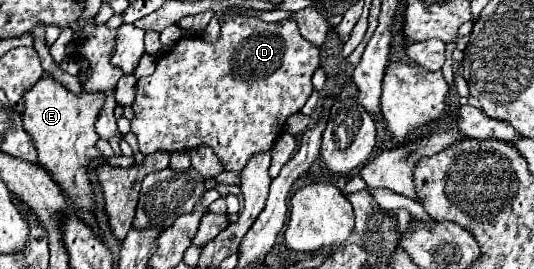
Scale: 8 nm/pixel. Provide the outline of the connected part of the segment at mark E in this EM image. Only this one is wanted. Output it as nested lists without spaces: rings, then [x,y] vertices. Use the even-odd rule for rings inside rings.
[[[42,77],[38,79],[28,91],[22,95],[24,111],[22,121],[24,129],[32,137],[40,165],[52,173],[54,181],[64,187],[64,191],[72,197],[72,201],[78,207],[80,219],[84,219],[92,229],[96,227],[94,217],[90,213],[92,209],[92,187],[86,177],[86,165],[100,157],[100,151],[96,151],[98,133],[94,129],[96,117],[100,115],[100,105],[104,105],[104,93],[72,93],[66,89],[60,81],[54,77]]]

